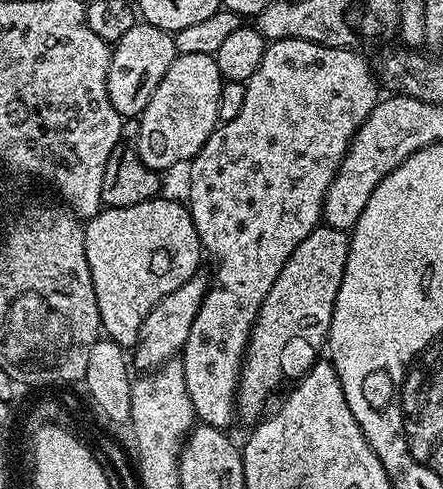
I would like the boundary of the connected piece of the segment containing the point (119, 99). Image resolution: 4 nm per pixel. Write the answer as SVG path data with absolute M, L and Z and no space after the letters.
M138 21L114 44L109 58L108 97L122 118L140 116L178 55L174 36L146 21Z

